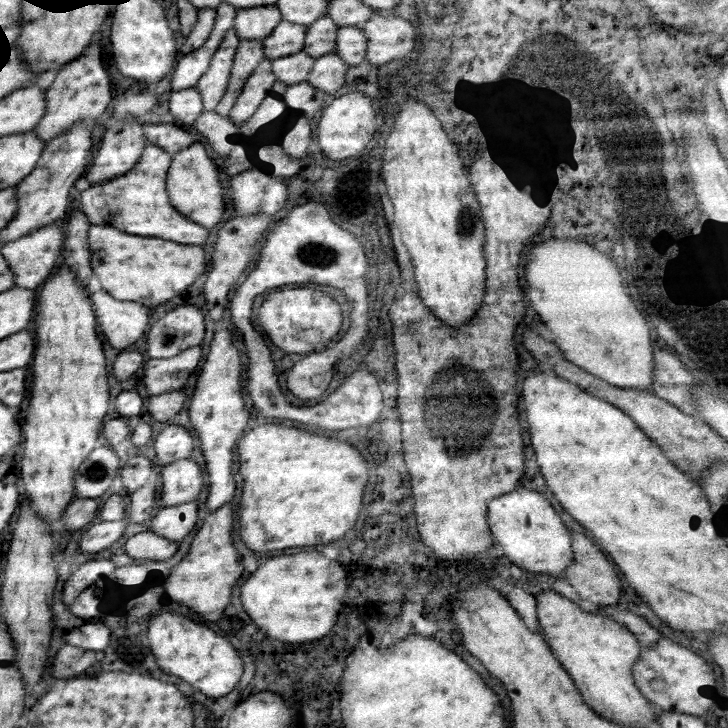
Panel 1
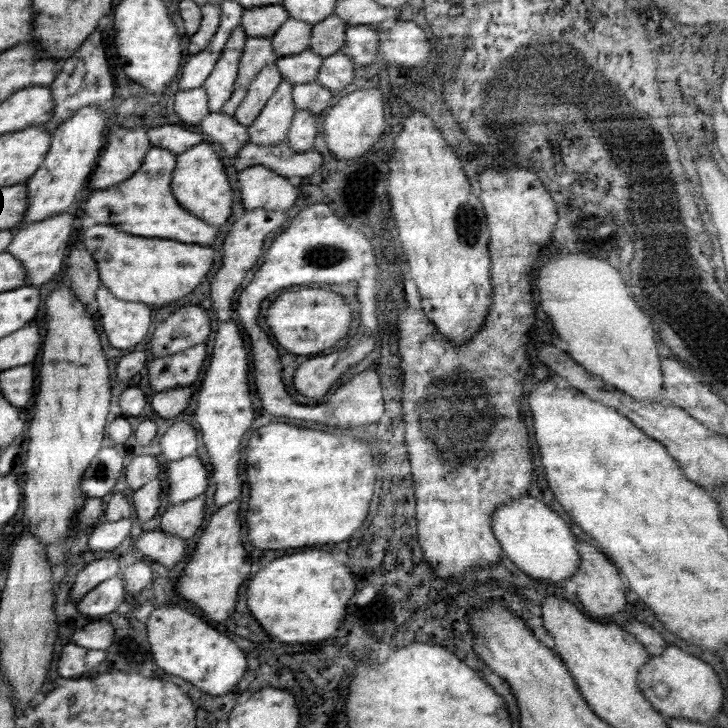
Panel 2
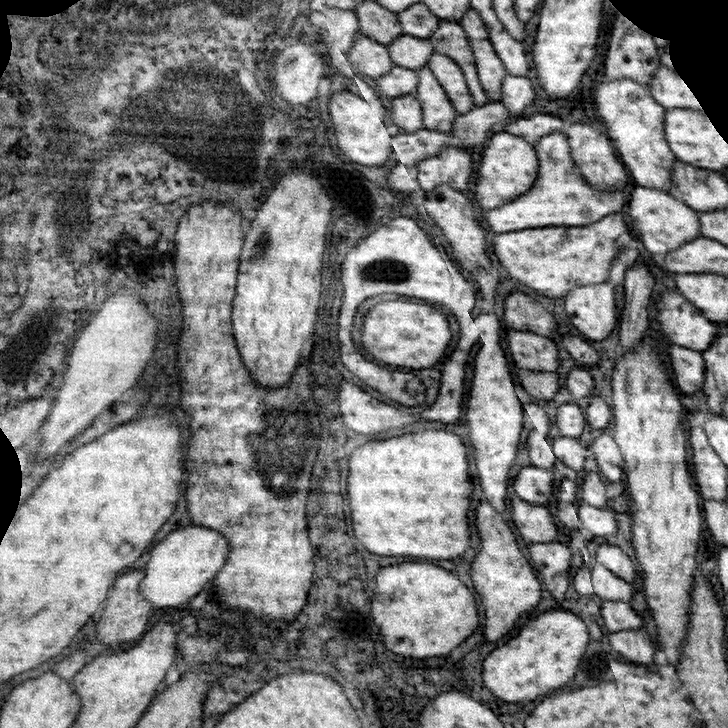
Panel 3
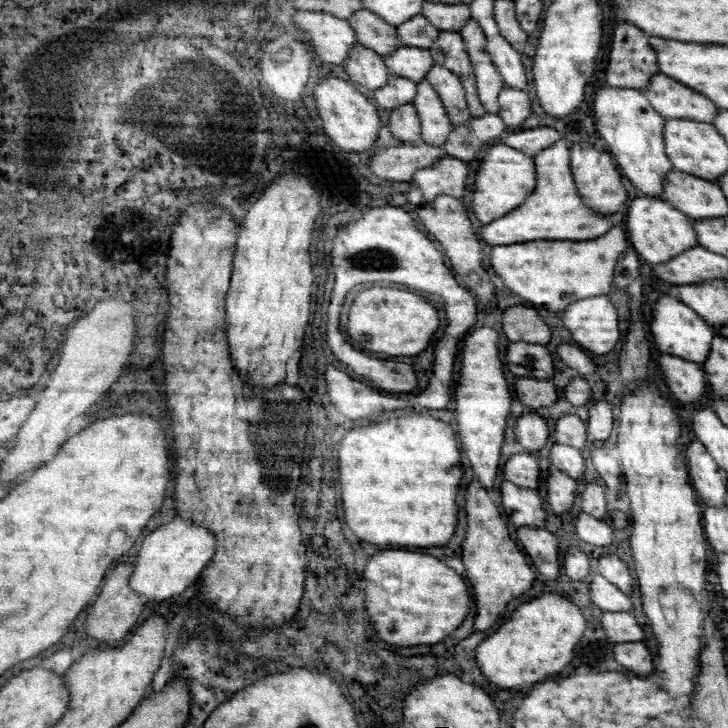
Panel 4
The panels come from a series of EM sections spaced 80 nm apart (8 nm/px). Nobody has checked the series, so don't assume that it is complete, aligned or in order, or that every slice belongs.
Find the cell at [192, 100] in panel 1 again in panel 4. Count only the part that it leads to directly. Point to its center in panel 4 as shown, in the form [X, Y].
[514, 108]

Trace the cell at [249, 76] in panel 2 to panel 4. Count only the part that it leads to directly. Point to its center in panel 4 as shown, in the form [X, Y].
[449, 52]

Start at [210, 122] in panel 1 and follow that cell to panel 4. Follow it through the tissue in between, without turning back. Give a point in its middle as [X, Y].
[464, 142]

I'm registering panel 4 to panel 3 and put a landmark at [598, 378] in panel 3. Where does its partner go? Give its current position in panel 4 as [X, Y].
[603, 390]

